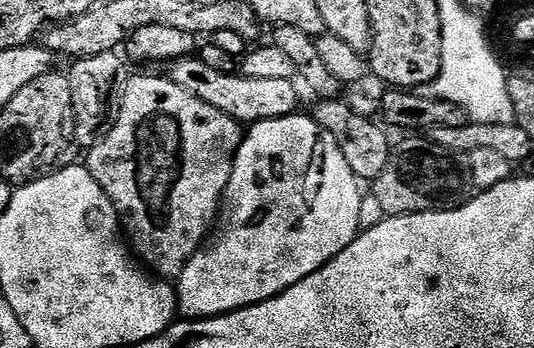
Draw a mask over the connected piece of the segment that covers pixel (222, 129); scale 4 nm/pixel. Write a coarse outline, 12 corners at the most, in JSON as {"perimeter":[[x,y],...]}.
{"perimeter":[[133,75],[88,148],[140,262],[176,281],[218,218],[237,120]]}

